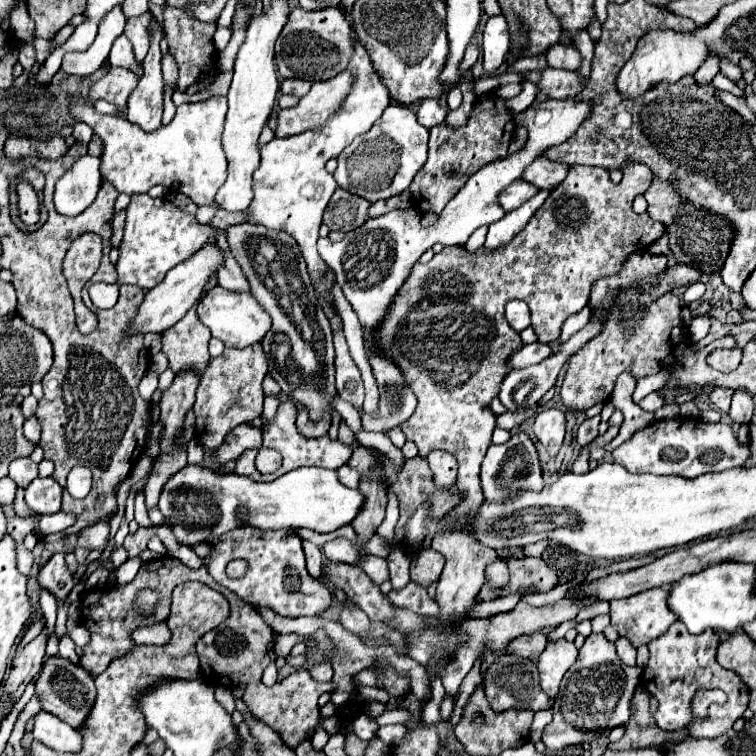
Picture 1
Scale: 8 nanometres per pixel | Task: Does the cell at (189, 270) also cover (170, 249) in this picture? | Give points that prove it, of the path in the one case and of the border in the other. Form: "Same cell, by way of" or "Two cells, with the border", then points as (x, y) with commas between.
Two cells, with the border (145, 292), (163, 282), (169, 270), (188, 260), (192, 253), (197, 252), (197, 250), (200, 250), (208, 243)

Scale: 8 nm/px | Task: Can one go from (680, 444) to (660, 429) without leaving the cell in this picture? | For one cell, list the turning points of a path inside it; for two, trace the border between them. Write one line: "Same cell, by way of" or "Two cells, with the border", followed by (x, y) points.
Same cell, by way of (665, 440)

